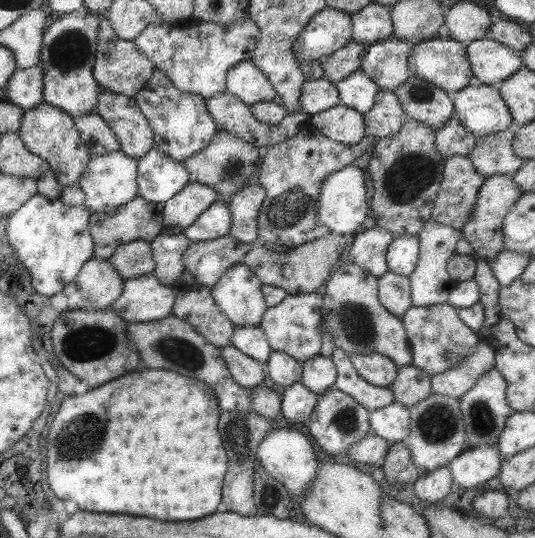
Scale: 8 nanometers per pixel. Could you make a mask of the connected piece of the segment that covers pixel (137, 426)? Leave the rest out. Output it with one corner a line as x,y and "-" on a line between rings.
147,369
141,373
129,373
119,379
109,381
107,385
101,385
97,389
91,389
83,395
77,397
67,397
63,399
51,427
49,427
49,443
45,441
47,449
47,483
51,485
51,491
55,493
57,499
71,500
79,505
79,510
93,513
127,513
127,515
153,515
155,519
163,521
189,521
189,519
199,519
209,513
215,513
219,499
221,499
221,479
227,467
227,457
223,443
217,433
217,417
219,417
220,407
218,401
208,385
203,385
201,381
193,381
189,377
181,377
171,371
155,371

